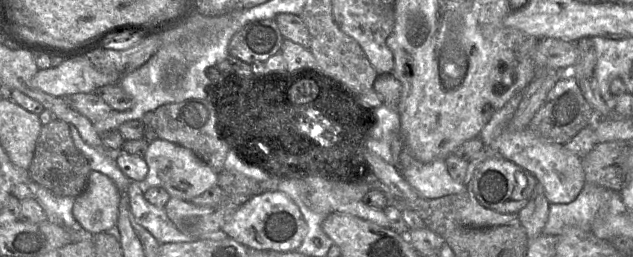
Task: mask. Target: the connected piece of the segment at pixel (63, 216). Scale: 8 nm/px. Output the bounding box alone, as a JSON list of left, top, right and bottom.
[28,181,81,231]

